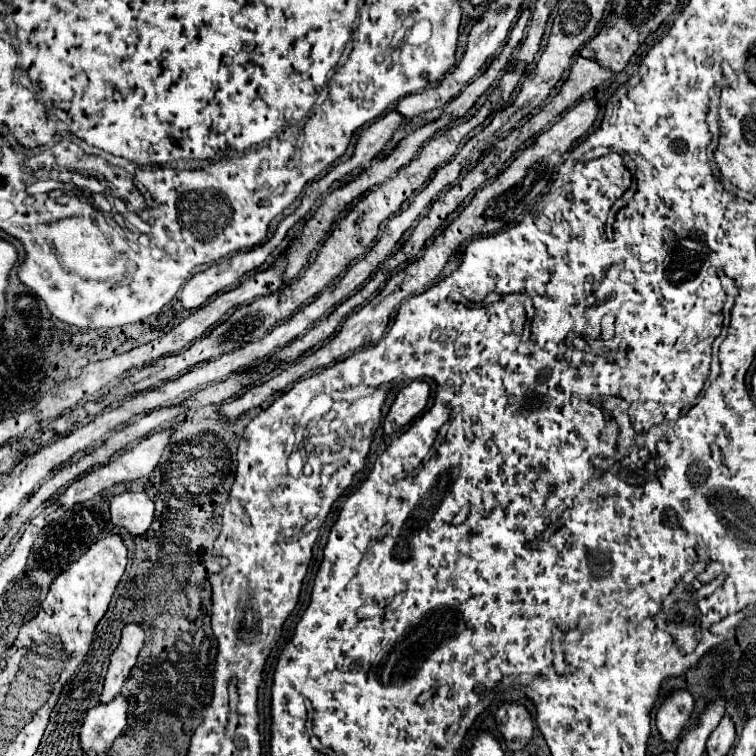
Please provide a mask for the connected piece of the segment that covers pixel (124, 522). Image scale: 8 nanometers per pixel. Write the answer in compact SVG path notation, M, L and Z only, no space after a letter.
M124 492L112 498L110 518L118 528L126 528L132 536L142 536L154 520L154 502L144 492Z

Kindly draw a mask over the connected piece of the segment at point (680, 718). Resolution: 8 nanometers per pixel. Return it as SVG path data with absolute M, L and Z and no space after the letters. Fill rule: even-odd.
M678 690L660 706L656 714L656 726L664 742L674 744L680 740L692 712L694 712L694 698L686 690Z

